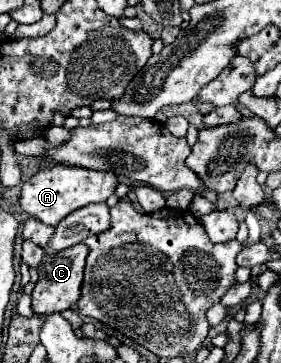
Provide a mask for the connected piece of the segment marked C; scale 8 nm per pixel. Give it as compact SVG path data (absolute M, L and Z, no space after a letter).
M84 243L74 245L70 249L64 249L60 253L52 253L52 249L46 251L42 263L38 265L38 283L32 291L32 309L34 313L60 313L64 309L72 309L76 301L80 299L80 285L84 279L84 265L88 257L88 247Z

